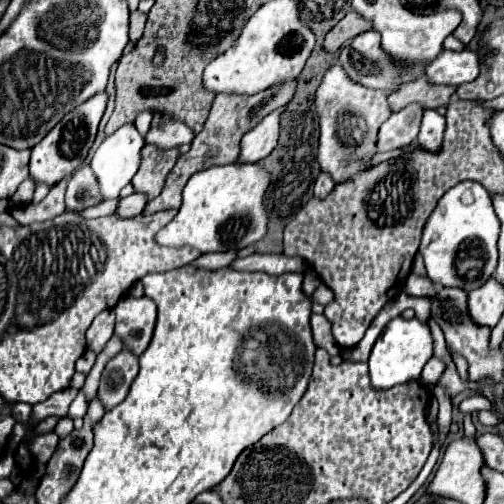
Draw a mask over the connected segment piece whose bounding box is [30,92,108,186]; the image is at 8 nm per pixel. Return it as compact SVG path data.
M96 94L94 98L88 98L86 102L82 102L82 106L76 106L70 114L66 114L66 118L62 118L44 138L42 142L38 142L32 148L32 158L30 158L30 178L34 178L36 182L46 182L48 186L58 184L62 178L70 176L86 158L90 146L94 144L96 132L98 132L98 124L104 116L106 110L106 102L108 102L108 94Z

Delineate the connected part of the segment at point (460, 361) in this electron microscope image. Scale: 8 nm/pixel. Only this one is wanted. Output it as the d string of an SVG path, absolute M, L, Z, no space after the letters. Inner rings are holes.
M449 346L447 348L454 360L460 378L468 381L468 364L466 360L461 355L455 353Z

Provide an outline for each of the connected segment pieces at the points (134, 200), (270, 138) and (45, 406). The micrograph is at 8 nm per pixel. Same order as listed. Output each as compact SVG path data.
M134 192L132 196L120 200L120 206L118 206L116 216L120 216L120 218L132 218L132 216L138 216L138 214L144 212L146 204L148 204L148 198L146 198L144 194Z
M278 108L272 114L268 114L254 130L246 134L246 138L242 138L242 150L238 162L258 162L274 150L274 146L278 144L282 110L284 108Z
M66 388L62 392L52 394L46 402L32 406L34 410L34 420L44 420L48 416L58 416L58 418L66 418L68 416L68 408L70 402L76 398L78 390L76 388Z

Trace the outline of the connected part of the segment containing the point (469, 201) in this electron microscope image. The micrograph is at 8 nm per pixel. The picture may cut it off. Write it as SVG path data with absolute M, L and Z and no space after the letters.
M466 180L450 188L438 202L422 234L420 252L424 256L428 278L446 288L462 288L466 292L476 290L496 270L498 234L500 222L494 214L490 194L480 182Z

